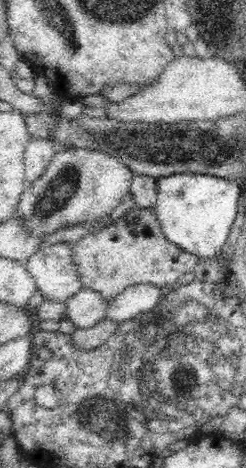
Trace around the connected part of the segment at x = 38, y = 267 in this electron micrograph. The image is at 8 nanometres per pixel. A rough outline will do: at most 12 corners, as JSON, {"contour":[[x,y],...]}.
{"contour":[[72,243],[40,249],[25,261],[48,301],[83,288]]}

